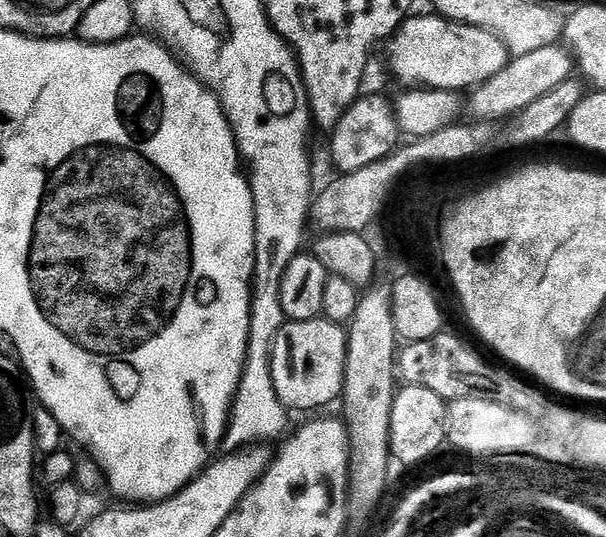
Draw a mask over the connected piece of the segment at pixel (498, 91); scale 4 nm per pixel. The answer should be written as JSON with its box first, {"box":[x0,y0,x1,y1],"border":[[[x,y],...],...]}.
{"box":[480,45,576,115],"border":[[[562,45],[536,49],[536,53],[524,53],[511,58],[510,64],[504,70],[496,73],[496,77],[492,77],[487,83],[482,84],[480,88],[482,111],[486,115],[520,113],[525,107],[535,103],[537,99],[544,97],[544,93],[556,89],[556,85],[571,78],[575,67],[576,63],[571,52]]]}

